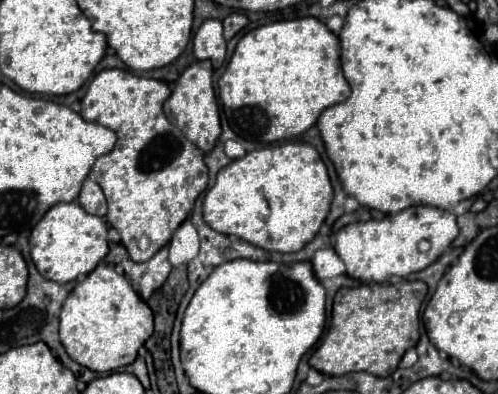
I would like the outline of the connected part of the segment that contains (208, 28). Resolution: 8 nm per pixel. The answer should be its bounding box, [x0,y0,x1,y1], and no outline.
[193,19,227,67]

